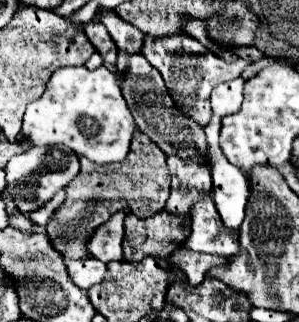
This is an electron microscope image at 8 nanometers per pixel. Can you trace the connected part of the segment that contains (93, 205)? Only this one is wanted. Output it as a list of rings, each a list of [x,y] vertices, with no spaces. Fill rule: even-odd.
[[[136,131],[136,135],[132,137],[132,147],[124,163],[96,165],[80,157],[80,165],[82,165],[80,173],[66,187],[64,205],[54,213],[54,217],[48,221],[48,227],[46,227],[52,245],[62,255],[70,259],[88,257],[88,249],[84,247],[84,241],[88,241],[88,235],[92,235],[96,225],[108,221],[112,213],[126,211],[140,219],[146,219],[164,209],[164,203],[168,199],[168,189],[170,189],[166,155],[160,151],[160,147],[156,147],[156,143],[152,143],[140,131]]]

